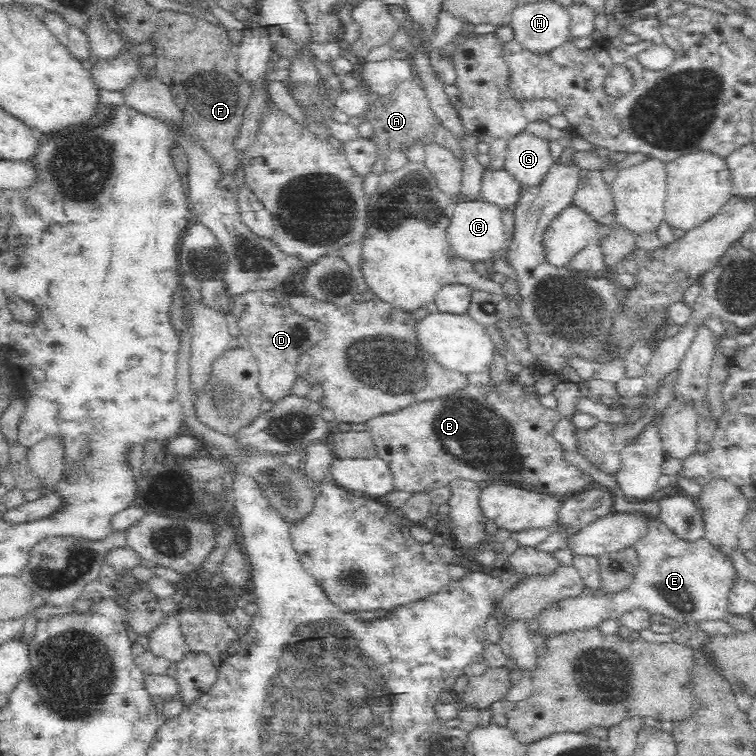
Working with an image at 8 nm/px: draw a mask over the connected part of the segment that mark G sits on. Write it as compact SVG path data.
M520 134L507 143L505 171L522 190L536 190L553 165L548 142L531 134Z

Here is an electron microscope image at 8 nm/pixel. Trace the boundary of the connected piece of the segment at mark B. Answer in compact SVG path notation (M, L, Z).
M506 369L504 378L502 378L502 381L498 382L498 384L493 384L491 382L481 386L468 384L466 386L462 386L460 390L457 390L454 393L446 394L445 397L427 401L422 400L407 406L405 409L402 409L401 412L392 413L369 420L365 424L365 431L370 433L370 437L372 437L376 454L389 464L393 474L394 488L410 493L424 492L424 490L430 491L434 488L440 488L441 486L449 486L452 481L464 479L475 482L479 485L495 483L502 483L505 485L512 484L514 487L527 491L567 497L569 494L582 491L584 488L593 485L592 476L590 476L590 474L587 474L584 470L580 470L578 466L574 466L574 464L570 464L570 462L567 462L564 459L564 449L556 441L556 439L552 437L554 436L554 426L562 420L563 416L561 415L561 412L557 408L552 409L546 406L541 401L540 394L538 394L536 390L528 392L528 390L526 390L526 386L518 382L516 375L517 374L512 370Z

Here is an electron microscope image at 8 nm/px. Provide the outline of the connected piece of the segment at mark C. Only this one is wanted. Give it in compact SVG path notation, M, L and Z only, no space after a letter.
M477 200L455 201L452 218L446 230L446 238L456 256L473 263L488 264L498 257L508 244L502 223L500 208L490 202Z

